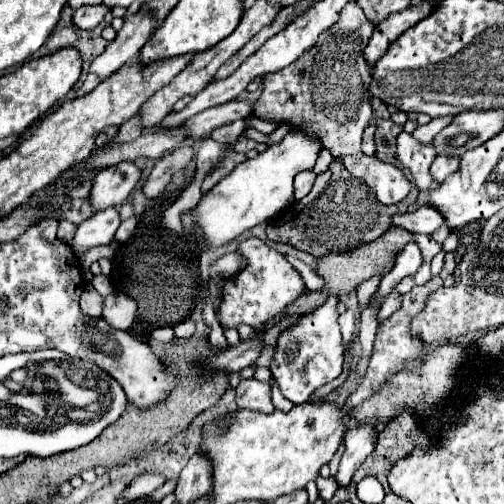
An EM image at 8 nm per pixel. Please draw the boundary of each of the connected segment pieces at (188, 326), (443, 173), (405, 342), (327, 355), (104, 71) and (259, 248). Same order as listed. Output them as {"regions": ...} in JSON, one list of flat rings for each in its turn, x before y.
{"regions":[[[188,318,186,322,180,322,180,324,174,328,174,334,176,334,176,338,190,338,190,336,194,334,194,330,196,330,196,326,194,326,194,322]],[[440,154,440,156,434,160,434,164,432,164,430,172,432,172,434,182,436,182,436,184,440,184,440,182,444,182,450,174,454,174,458,168,460,168,460,158,458,158,458,156]],[[443,251,439,252,431,262,431,272,432,278,428,284,424,286,416,286,412,288,408,294,402,296,402,308,398,312,394,312,388,320,380,322,378,326,378,334,376,334,376,342,374,342,374,352,372,352,372,358,370,358,370,364,368,364,368,370,366,370,366,376,364,376,364,384,348,398,346,402,346,408,348,406,358,406,360,400,364,398,370,398,372,394,376,394,376,390,380,390,382,382,386,382,392,374,396,374,396,370,404,370,404,366,416,366,422,356,424,356,424,342,418,342,416,338,410,336,410,320,420,314,420,310,424,310,426,306,426,298,432,290,438,290,442,288,442,278,438,275,444,264,445,253]],[[330,296,324,303,324,306,316,308,314,312,300,316,298,324,292,328,286,328,280,336,278,336,278,346,276,346,276,356,284,356,284,364,272,364,272,376,276,378,280,392,284,398,288,398,292,404,304,404,310,400,310,396,314,394,316,388,324,386,326,382,332,382,336,376,340,376,342,372,342,354,344,354,344,342,342,342,342,332,340,332,340,324,338,324,338,304,339,298]],[[138,10,136,14,124,18,124,26,118,30,116,38,106,46,106,50,98,58,94,58,94,62,90,64,90,72,94,72,100,80,108,78,140,54,142,46,150,40,154,30,156,20,152,18,152,14,144,14]],[[248,238,238,246,238,252,248,258,248,266,240,274,226,280,218,320,228,328,236,328,238,324,250,324,252,328,258,328,276,318,284,306,288,306,288,302,294,302,306,290,306,286,300,274,284,260,284,256,262,240]]]}

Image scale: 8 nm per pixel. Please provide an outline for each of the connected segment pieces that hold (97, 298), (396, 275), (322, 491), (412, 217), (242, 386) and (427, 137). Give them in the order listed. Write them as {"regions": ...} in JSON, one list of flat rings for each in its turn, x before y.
{"regions":[[[88,286,80,296,80,308,90,318,100,318,102,316,102,304,104,304,104,298,92,286]],[[408,242,406,248,404,248,404,250,400,252,400,256,396,258,392,270,382,278,380,288,378,288,378,294,380,294,382,298,386,298,386,294,390,294,404,276,416,274,416,270,420,268,420,264,422,264,420,248,418,248,414,242]],[[318,476,315,482,319,496,325,501,330,500,338,488,338,484,333,476,327,478]],[[422,206,414,212,404,212,404,214,392,216,392,226,404,228,408,232,420,232,420,234,432,234,442,224,444,224,444,218,428,206]],[[256,378,242,380,236,388,236,404,240,410,256,410,256,412,272,412,270,386]],[[444,116,444,118,434,118,430,124,426,126,418,126,418,130,414,130,414,138,420,142,432,142,432,138,446,128,448,124,452,124,452,116]]]}

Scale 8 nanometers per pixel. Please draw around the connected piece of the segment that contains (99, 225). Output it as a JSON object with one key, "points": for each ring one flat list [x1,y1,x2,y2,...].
{"points":[[114,208,100,210,98,214,86,218,78,226,71,248,77,257,81,257,91,248,106,246,114,240,118,226,120,226,120,218,118,218,118,212]]}

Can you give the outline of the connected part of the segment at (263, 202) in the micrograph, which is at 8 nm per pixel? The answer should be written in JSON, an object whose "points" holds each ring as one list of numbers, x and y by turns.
{"points":[[290,130,280,144,272,144,256,158,238,164,230,176,226,176,222,182,218,182,218,186,214,186,208,194,204,194,198,208,182,216,186,230,192,232,194,226,200,226,206,236,202,248,210,248,210,246,224,246,242,232,254,228,256,224,272,220,282,210,286,210,290,202,294,202,292,196,294,176,298,172,312,170,322,148,324,146,320,138,314,138,312,134,306,134,302,130]]}

